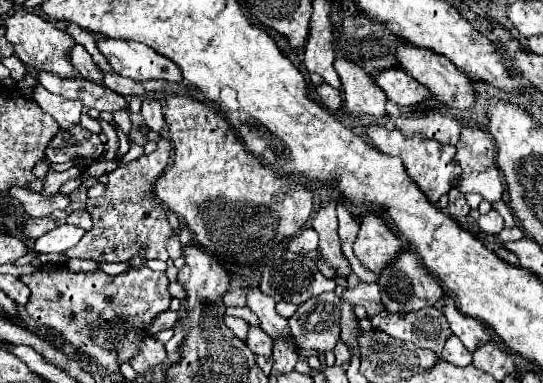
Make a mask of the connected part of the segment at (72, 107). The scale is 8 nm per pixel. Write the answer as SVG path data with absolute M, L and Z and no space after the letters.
M38 84L32 90L32 98L38 102L42 112L50 114L60 124L60 128L68 128L70 124L80 122L82 104L78 104L78 100L62 100L62 96L54 96L52 92L46 92L42 84Z

